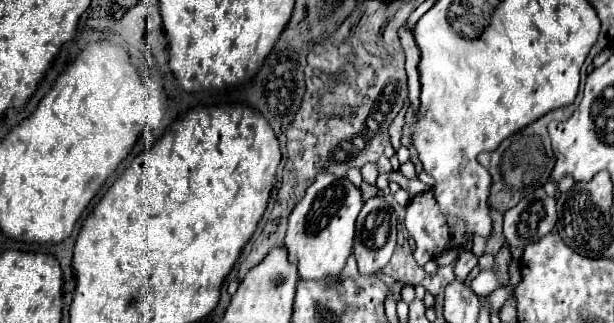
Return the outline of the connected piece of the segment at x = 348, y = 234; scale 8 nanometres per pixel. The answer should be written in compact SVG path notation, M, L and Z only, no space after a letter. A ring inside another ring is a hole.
M329 172L317 174L315 182L307 188L303 200L293 208L285 236L289 262L297 266L301 278L321 280L325 276L339 276L353 248L355 220L361 208L361 190L355 188L347 178L337 178Z

